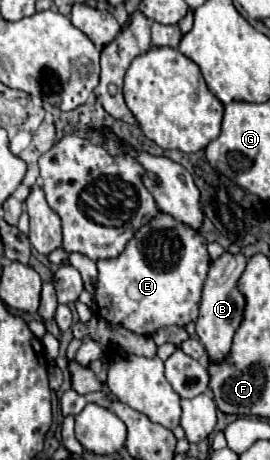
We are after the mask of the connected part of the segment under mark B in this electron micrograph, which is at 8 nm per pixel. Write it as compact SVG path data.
M224 253L220 259L212 261L212 265L210 265L208 279L206 279L204 291L202 291L200 315L196 319L196 333L202 341L202 345L206 347L206 355L208 355L210 365L222 363L230 357L232 339L244 321L246 299L238 291L238 281L244 273L244 267L246 267L246 257L244 255L230 255L230 253Z

